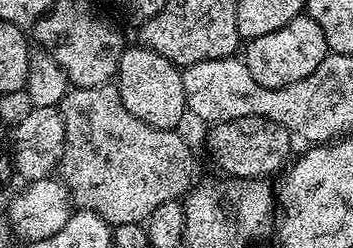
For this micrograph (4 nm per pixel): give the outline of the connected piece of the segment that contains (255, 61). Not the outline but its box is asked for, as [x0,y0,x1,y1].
[245,16,329,88]

